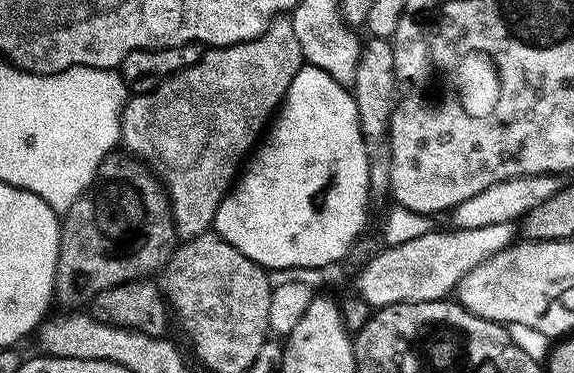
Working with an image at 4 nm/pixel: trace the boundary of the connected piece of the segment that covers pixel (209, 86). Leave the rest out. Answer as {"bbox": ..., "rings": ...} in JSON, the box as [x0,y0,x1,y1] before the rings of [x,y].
{"bbox":[121,17,303,240],"rings":[[[279,17],[264,34],[257,35],[255,39],[247,43],[234,43],[231,47],[203,50],[196,65],[177,71],[142,95],[131,94],[127,98],[122,109],[121,146],[126,146],[130,150],[127,152],[145,163],[164,184],[170,197],[170,215],[174,219],[179,240],[194,239],[213,228],[220,201],[235,182],[244,160],[259,142],[264,128],[281,107],[286,91],[303,65],[294,24],[289,18]]]}

